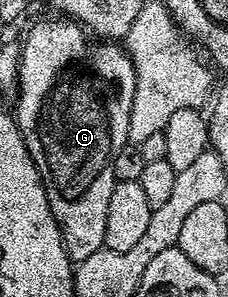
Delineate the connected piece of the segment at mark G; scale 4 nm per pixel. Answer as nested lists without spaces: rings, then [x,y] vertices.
[[[59,20],[63,21],[43,21],[33,26],[27,38],[21,41],[17,124],[39,176],[43,178],[67,257],[78,263],[104,248],[105,215],[109,215],[109,195],[113,195],[116,182],[113,159],[129,141],[127,132],[135,94],[135,68],[122,44],[90,45],[80,22]]]

